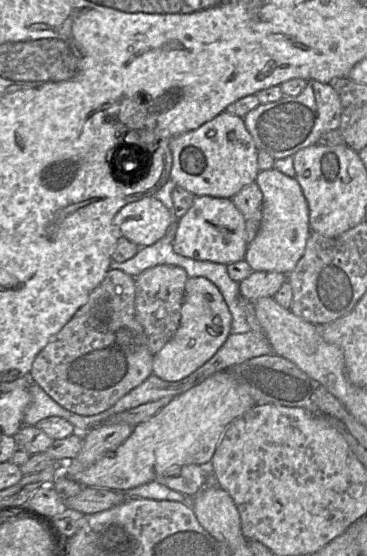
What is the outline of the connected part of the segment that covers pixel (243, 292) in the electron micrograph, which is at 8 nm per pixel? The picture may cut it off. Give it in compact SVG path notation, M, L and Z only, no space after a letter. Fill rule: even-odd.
M253 271L239 282L239 295L255 302L261 297L273 297L282 284L288 280L288 274L270 271Z

